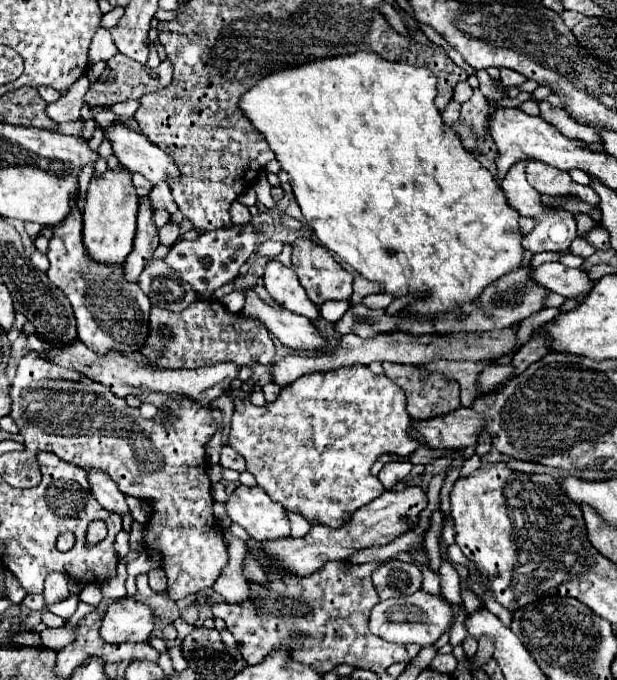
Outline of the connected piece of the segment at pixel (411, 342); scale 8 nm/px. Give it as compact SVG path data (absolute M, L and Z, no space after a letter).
M500 329L490 333L454 333L454 335L426 335L426 337L412 337L406 333L378 333L378 337L354 337L344 335L340 341L340 347L328 355L316 355L316 357L302 357L302 355L288 355L274 363L274 383L280 387L290 385L298 377L314 371L332 371L342 365L370 365L374 361L392 361L392 363L404 363L404 365L416 365L416 363L430 363L436 359L450 359L450 361L474 361L474 363L486 363L486 361L498 361L504 355L516 353L516 329Z

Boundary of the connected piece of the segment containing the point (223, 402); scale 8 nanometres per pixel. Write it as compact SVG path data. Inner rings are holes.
M224 394L219 398L214 399L210 403L210 408L220 409L223 414L223 427L229 427L231 423L231 417L234 410L234 402L231 397Z

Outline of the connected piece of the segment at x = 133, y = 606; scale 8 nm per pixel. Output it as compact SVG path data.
M132 597L112 603L102 619L100 637L108 643L146 641L152 633L152 609Z

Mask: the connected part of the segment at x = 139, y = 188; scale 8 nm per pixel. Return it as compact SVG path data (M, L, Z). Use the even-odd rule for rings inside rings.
M138 173L132 175L132 183L134 183L138 195L150 195L150 191L152 191L152 187L154 187L150 181L146 181L146 179L144 179L142 175L138 175Z

